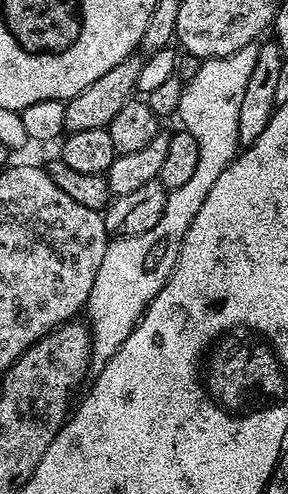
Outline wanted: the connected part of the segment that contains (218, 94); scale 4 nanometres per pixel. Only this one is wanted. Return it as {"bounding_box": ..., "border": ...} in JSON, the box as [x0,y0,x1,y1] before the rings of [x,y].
{"bounding_box":[85,42,260,356],"border":[[[253,42],[224,59],[200,62],[195,76],[186,80],[177,119],[183,122],[180,123],[182,130],[197,141],[197,169],[193,169],[193,177],[189,177],[181,189],[170,192],[169,205],[153,229],[140,235],[125,235],[122,239],[115,237],[108,242],[85,308],[85,319],[91,333],[91,350],[96,356],[114,355],[125,337],[129,337],[131,330],[139,324],[143,312],[167,284],[167,278],[175,268],[179,244],[183,241],[193,212],[205,201],[209,189],[213,189],[213,181],[217,181],[217,177],[235,158],[240,144],[237,121],[241,113],[241,97],[245,97],[245,85],[249,85],[253,65],[257,65],[259,48],[260,44]]]}

